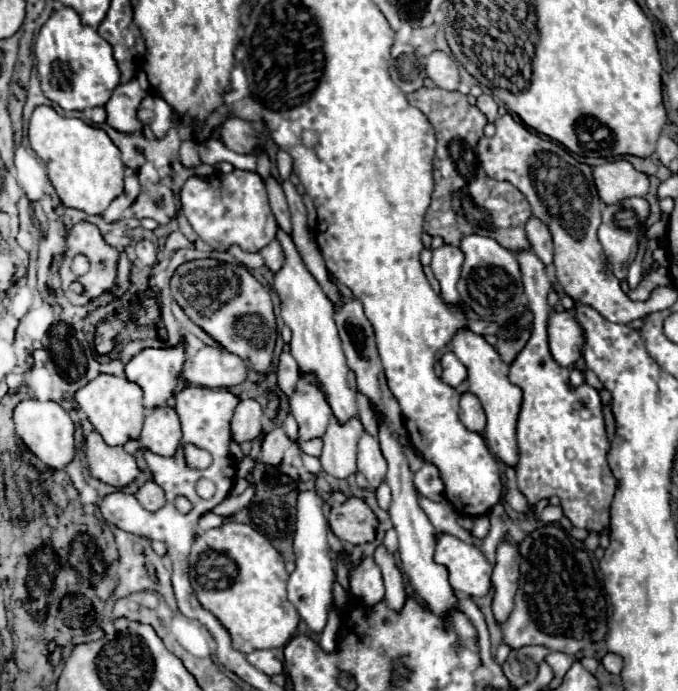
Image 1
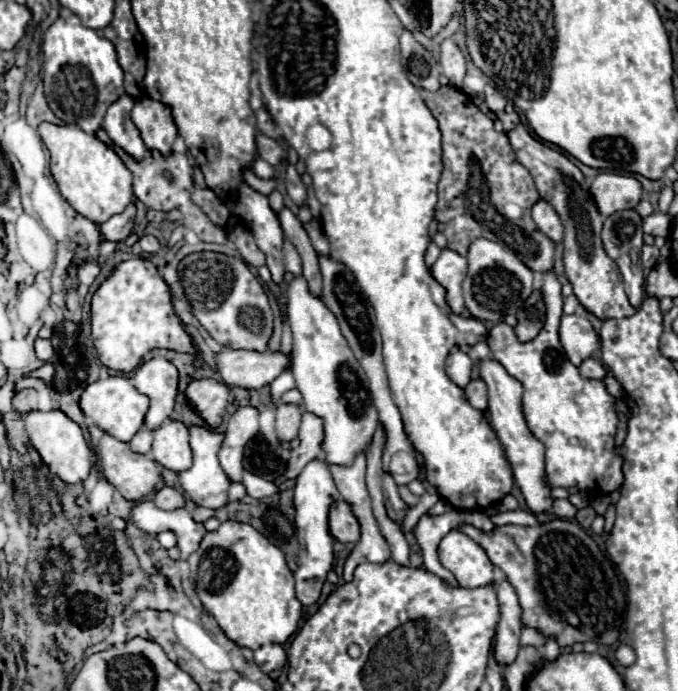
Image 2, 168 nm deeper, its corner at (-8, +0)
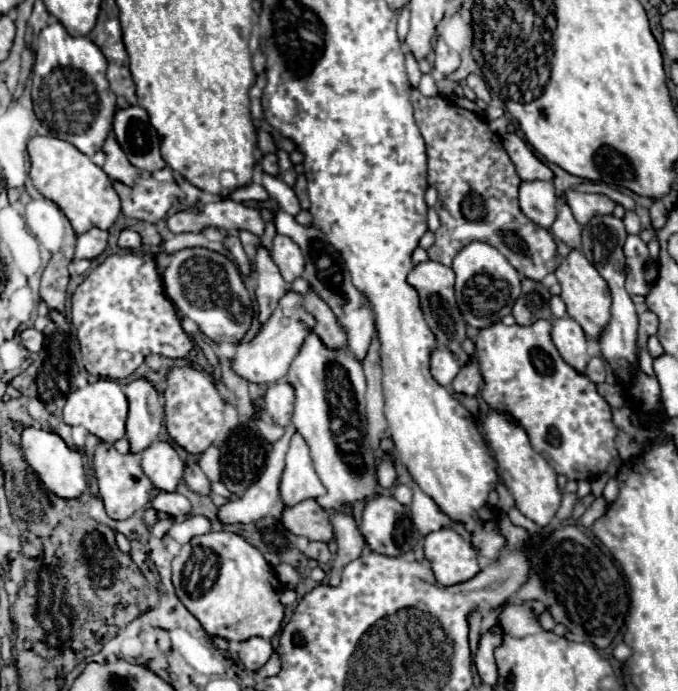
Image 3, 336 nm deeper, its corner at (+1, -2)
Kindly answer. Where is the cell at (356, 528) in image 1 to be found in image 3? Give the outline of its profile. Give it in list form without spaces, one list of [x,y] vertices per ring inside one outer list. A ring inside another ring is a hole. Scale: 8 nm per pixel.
[[[305,499],[295,507],[285,507],[281,523],[295,535],[303,535],[309,541],[333,541],[333,523],[329,513],[317,505],[315,499]]]

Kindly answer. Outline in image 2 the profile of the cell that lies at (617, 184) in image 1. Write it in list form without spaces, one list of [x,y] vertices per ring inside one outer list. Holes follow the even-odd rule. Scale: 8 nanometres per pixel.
[[[600,173],[592,185],[590,193],[602,217],[608,217],[622,209],[634,209],[642,197],[642,185],[634,177]]]

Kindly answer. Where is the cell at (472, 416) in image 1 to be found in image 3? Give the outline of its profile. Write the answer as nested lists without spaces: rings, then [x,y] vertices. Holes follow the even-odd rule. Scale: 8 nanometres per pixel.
[[[473,363],[473,365],[461,367],[459,375],[451,383],[451,389],[453,389],[453,393],[461,393],[461,395],[473,397],[473,395],[477,395],[481,381],[483,381],[483,377],[479,373],[479,367]]]

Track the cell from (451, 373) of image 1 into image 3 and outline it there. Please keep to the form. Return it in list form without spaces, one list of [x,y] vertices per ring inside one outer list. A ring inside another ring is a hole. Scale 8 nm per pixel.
[[[435,349],[431,353],[431,375],[439,385],[449,387],[453,383],[453,377],[457,377],[459,371],[461,371],[461,365],[449,351]]]

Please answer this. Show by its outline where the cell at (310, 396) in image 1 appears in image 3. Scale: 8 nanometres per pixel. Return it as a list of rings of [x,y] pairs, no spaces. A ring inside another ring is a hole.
[[[293,425],[285,427],[283,439],[279,439],[277,443],[270,444],[271,449],[269,449],[267,461],[265,461],[265,473],[261,475],[261,479],[259,479],[257,483],[253,483],[253,485],[243,493],[243,497],[239,497],[239,499],[235,499],[235,501],[231,499],[227,505],[219,507],[219,519],[221,519],[223,523],[251,523],[251,521],[257,521],[257,519],[261,519],[261,517],[275,517],[280,515],[284,505],[280,498],[279,481],[281,481],[281,473],[283,473],[283,469],[285,469],[285,453],[287,453],[287,449],[289,449],[289,437],[293,437],[295,431],[297,431],[297,429],[295,429]]]

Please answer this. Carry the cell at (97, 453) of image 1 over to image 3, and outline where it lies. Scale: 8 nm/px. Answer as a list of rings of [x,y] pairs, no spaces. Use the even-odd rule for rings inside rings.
[[[101,441],[95,451],[95,477],[99,483],[101,499],[105,503],[105,511],[113,519],[127,519],[151,501],[153,483],[149,481],[149,477],[145,477],[145,473],[141,469],[141,455],[139,453],[121,455],[111,443]]]

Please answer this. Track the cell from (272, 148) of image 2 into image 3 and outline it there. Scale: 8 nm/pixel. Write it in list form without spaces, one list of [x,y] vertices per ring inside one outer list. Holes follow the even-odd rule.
[[[267,153],[267,155],[263,155],[263,159],[261,159],[261,169],[263,169],[265,173],[279,175],[279,167],[277,167],[277,155],[275,155],[275,153]]]

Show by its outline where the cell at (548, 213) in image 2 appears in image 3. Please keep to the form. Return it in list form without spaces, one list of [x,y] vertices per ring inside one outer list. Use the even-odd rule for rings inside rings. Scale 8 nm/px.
[[[531,181],[521,183],[519,187],[519,207],[533,221],[543,229],[551,229],[557,217],[555,211],[555,187],[551,181]]]

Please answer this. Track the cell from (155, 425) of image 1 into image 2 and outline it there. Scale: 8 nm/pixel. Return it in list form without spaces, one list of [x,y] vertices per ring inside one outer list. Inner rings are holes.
[[[168,419],[154,431],[152,457],[158,465],[180,473],[192,467],[192,451],[188,445],[188,429],[180,421]]]

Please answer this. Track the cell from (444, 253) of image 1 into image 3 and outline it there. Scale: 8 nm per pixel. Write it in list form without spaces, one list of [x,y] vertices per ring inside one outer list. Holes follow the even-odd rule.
[[[425,261],[419,263],[417,267],[413,267],[413,271],[407,277],[409,285],[415,287],[419,291],[421,297],[421,309],[425,313],[425,319],[431,327],[431,331],[435,333],[439,347],[445,347],[449,351],[453,351],[455,355],[461,353],[461,343],[465,341],[465,329],[467,323],[461,317],[461,311],[457,309],[457,301],[455,301],[455,293],[453,293],[453,285],[455,285],[455,273],[451,267],[437,263],[437,261]]]

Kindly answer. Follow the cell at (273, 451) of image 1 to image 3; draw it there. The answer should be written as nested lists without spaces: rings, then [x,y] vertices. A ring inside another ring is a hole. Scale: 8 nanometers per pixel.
[[[287,383],[269,385],[265,393],[265,411],[271,415],[271,419],[277,425],[285,427],[293,417],[293,401],[295,401],[295,395],[291,385]]]

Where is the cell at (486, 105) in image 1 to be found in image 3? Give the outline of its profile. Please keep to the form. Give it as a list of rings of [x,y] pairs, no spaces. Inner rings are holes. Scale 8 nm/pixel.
[[[469,75],[467,77],[467,85],[473,89],[473,93],[477,95],[477,99],[479,101],[483,101],[483,103],[491,103],[491,95],[489,95],[489,89],[487,89],[487,85],[485,85],[485,81],[479,77],[479,75]]]

